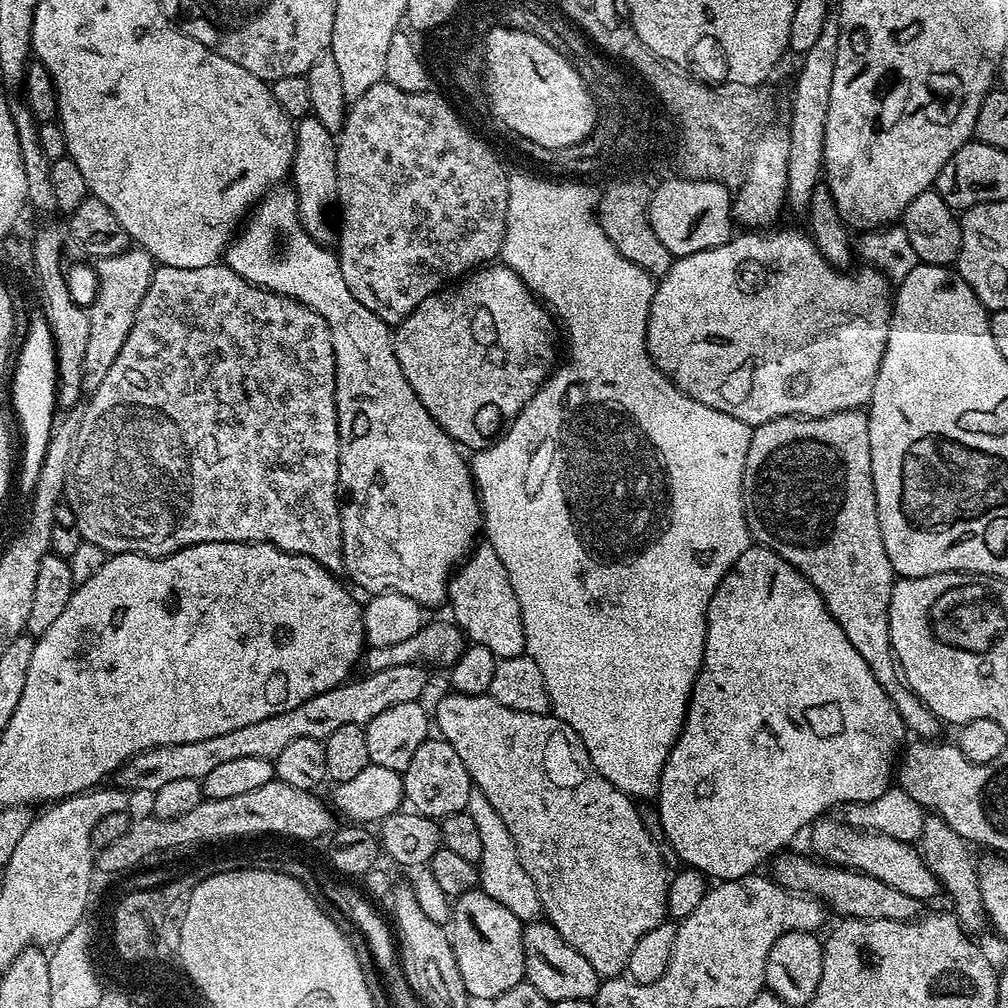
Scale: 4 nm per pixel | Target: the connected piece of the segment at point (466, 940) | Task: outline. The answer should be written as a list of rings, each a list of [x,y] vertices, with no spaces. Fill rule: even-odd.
[[[477,890],[455,897],[450,935],[458,974],[462,974],[473,1001],[491,1002],[506,994],[506,990],[525,983],[524,924],[490,894]]]

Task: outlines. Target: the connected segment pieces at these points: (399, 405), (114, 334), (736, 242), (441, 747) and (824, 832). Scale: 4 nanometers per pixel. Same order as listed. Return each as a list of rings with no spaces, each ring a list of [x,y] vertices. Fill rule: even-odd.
[[[277,186],[261,198],[259,204],[249,211],[239,231],[233,235],[222,260],[230,270],[246,278],[249,284],[257,284],[259,288],[267,288],[269,292],[276,292],[279,296],[290,296],[299,304],[313,308],[328,323],[328,329],[332,332],[332,345],[336,359],[336,409],[338,410],[338,434],[340,435],[340,491],[342,493],[340,517],[342,518],[343,569],[346,573],[348,572],[347,579],[349,581],[352,579],[362,591],[368,592],[367,594],[397,592],[418,602],[428,610],[431,610],[435,604],[443,605],[448,599],[448,585],[458,565],[478,543],[476,535],[479,533],[481,535],[482,532],[482,503],[476,481],[472,477],[469,457],[465,455],[455,440],[442,431],[438,422],[434,422],[426,406],[422,406],[418,394],[414,394],[414,386],[410,386],[410,382],[406,380],[406,374],[402,372],[402,366],[396,357],[393,329],[385,324],[382,318],[366,310],[366,306],[362,306],[362,302],[358,302],[354,294],[350,294],[350,286],[346,286],[346,278],[342,278],[339,255],[331,247],[320,244],[306,232],[300,221],[296,193],[291,187]]]
[[[129,246],[125,252],[99,257],[94,267],[97,274],[97,296],[87,307],[90,338],[86,345],[86,362],[82,362],[84,391],[88,394],[102,386],[102,378],[106,378],[110,366],[114,366],[114,358],[118,358],[118,350],[122,350],[122,342],[126,342],[130,326],[134,326],[134,314],[138,314],[142,298],[146,298],[146,290],[150,286],[154,271],[154,261],[144,248]]]
[[[792,228],[776,231],[761,234],[756,230],[744,230],[741,231],[741,236],[740,233],[733,235],[732,239],[722,246],[714,246],[710,250],[698,250],[698,254],[673,259],[670,270],[659,277],[650,306],[648,353],[651,354],[652,361],[664,371],[664,375],[676,383],[676,386],[687,396],[702,402],[702,406],[722,410],[722,414],[730,414],[738,418],[738,422],[746,422],[753,426],[783,416],[829,416],[835,412],[863,409],[872,403],[874,382],[886,354],[892,322],[893,285],[889,278],[875,267],[861,266],[862,268],[851,276],[851,271],[841,270],[829,264],[819,252],[811,235],[803,232],[803,236]]]
[[[443,738],[424,740],[422,746],[418,746],[418,751],[414,753],[410,766],[406,766],[402,775],[405,801],[423,816],[433,818],[443,818],[455,812],[465,811],[474,789],[466,766],[462,766],[462,758],[458,758],[454,746],[450,746],[450,742],[446,742]]]
[[[820,818],[811,825],[812,848],[821,861],[841,868],[851,868],[870,878],[878,878],[886,882],[886,886],[894,886],[894,890],[902,890],[902,894],[910,894],[910,898],[928,902],[942,885],[928,868],[919,847],[913,846],[907,840],[890,838],[877,832],[864,832],[860,828],[852,828],[843,819],[828,820]]]

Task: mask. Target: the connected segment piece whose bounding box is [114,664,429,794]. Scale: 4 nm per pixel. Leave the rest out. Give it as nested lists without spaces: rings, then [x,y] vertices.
[[[419,664],[378,670],[365,675],[365,680],[352,678],[339,684],[337,688],[317,692],[314,698],[310,698],[302,706],[294,706],[294,710],[286,710],[270,718],[262,718],[262,722],[250,722],[250,726],[242,726],[242,730],[230,730],[230,734],[217,734],[215,738],[206,738],[202,742],[182,742],[148,748],[116,769],[115,783],[133,793],[144,791],[154,794],[177,778],[203,781],[210,770],[214,770],[219,764],[231,762],[234,758],[266,758],[275,761],[276,756],[282,754],[282,750],[286,750],[286,746],[290,746],[290,742],[295,742],[298,738],[325,741],[330,734],[334,734],[334,730],[342,726],[363,726],[370,722],[370,718],[378,718],[382,710],[390,710],[390,706],[419,701],[420,695],[428,688],[428,672],[427,667]]]

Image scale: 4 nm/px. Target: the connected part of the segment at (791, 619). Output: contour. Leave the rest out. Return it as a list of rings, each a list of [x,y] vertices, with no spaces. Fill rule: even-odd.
[[[749,546],[742,558],[734,562],[734,566],[722,578],[718,590],[714,590],[714,598],[710,598],[708,607],[708,625],[706,626],[706,646],[704,661],[700,667],[698,678],[692,687],[692,697],[688,700],[688,712],[684,716],[684,729],[676,745],[670,750],[666,766],[660,779],[660,828],[668,839],[676,856],[687,867],[697,868],[713,881],[737,880],[743,876],[751,876],[757,871],[759,864],[767,865],[777,854],[785,851],[788,844],[800,831],[807,829],[817,818],[823,817],[827,808],[870,802],[882,798],[894,780],[894,769],[898,764],[898,753],[905,743],[906,729],[898,710],[894,710],[894,702],[878,686],[878,678],[870,674],[870,666],[866,666],[862,654],[850,646],[850,638],[846,638],[842,626],[834,622],[822,594],[798,569],[790,566],[773,548]]]

